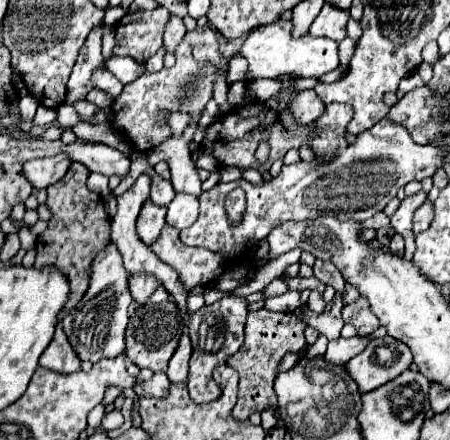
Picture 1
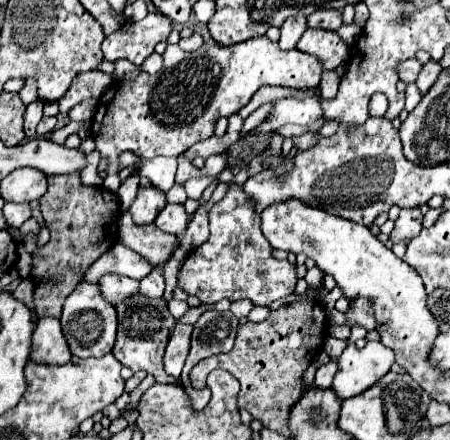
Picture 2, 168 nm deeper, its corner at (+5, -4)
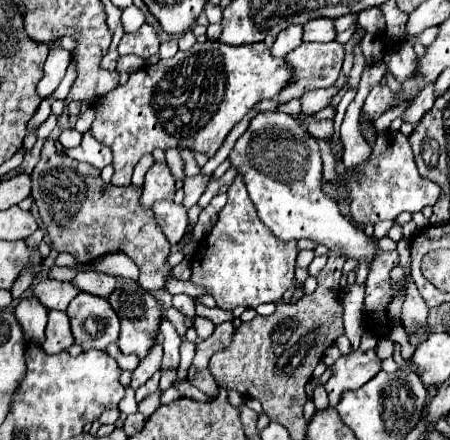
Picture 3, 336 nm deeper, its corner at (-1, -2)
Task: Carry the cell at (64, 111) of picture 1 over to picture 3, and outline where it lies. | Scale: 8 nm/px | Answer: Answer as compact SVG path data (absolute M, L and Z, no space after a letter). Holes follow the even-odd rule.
M91 106L83 114L80 114L78 116L75 129L81 134L84 134L90 129L94 119L95 119L95 110Z

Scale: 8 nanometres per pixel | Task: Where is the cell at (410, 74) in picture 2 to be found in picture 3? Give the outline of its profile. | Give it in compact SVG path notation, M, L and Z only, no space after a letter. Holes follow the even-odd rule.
M403 46L403 48L399 48L399 50L387 52L385 58L383 58L383 62L387 64L387 70L389 70L399 82L407 80L407 78L415 72L415 68L417 68L417 62L415 62L415 60L417 60L417 56L415 56L415 52L413 52L411 46Z

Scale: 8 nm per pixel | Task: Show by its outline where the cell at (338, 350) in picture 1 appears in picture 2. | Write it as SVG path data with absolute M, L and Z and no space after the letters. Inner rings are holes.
M335 360L327 362L325 366L321 366L321 368L317 370L317 376L315 376L315 386L317 386L317 388L329 388L331 382L333 382L333 374L335 374L335 372L337 372L337 362L335 362Z

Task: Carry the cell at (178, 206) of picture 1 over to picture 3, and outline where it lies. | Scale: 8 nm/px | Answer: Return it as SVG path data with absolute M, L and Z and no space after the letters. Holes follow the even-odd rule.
M157 202L153 206L155 218L163 230L163 234L167 236L167 240L171 244L177 244L185 230L187 230L187 208L183 204L175 204L175 202Z

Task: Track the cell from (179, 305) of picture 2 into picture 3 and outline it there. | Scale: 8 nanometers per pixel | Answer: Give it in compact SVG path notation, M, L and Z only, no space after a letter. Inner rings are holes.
M171 307L165 311L165 316L173 324L179 336L183 337L186 333L185 315L179 312L176 308Z

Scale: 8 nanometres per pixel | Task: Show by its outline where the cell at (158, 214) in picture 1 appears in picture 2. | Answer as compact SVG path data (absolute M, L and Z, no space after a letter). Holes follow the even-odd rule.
M141 186L129 212L137 224L151 224L155 220L157 212L161 212L161 208L165 208L165 204L167 204L165 194L159 188Z

